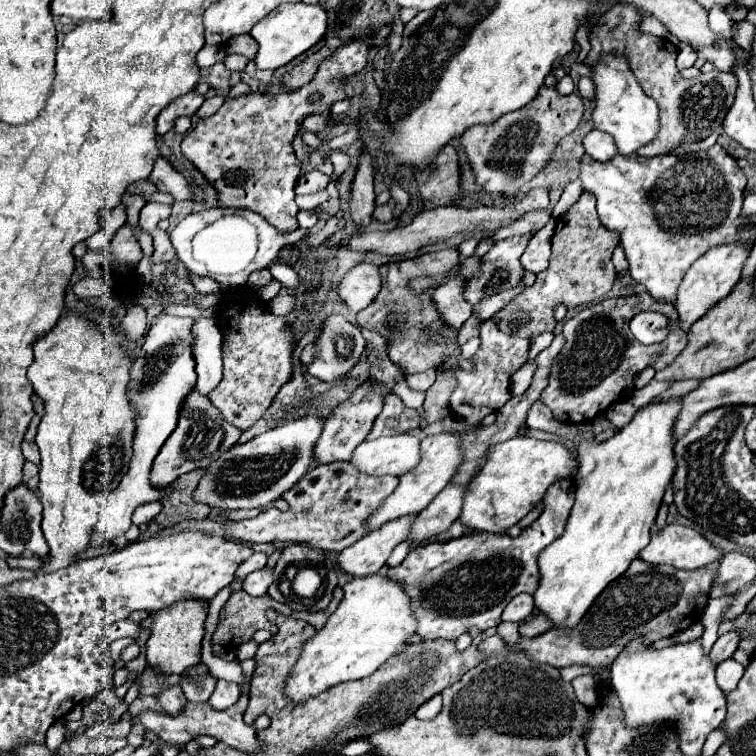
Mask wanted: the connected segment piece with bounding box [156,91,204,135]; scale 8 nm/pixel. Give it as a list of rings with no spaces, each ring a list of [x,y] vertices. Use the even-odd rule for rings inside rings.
[[[194,91],[178,97],[178,99],[172,101],[168,107],[164,107],[162,113],[158,115],[156,121],[160,121],[160,123],[156,123],[156,133],[158,133],[158,135],[168,133],[168,131],[174,127],[174,121],[176,121],[178,117],[184,117],[184,115],[186,115],[186,117],[192,117],[202,103],[204,103],[204,97],[198,95],[198,93],[194,93]]]

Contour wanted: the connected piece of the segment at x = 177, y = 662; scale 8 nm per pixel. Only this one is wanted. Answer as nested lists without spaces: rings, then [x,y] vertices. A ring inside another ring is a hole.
[[[186,599],[156,611],[152,623],[152,635],[146,641],[148,667],[152,667],[160,675],[182,675],[184,671],[188,671],[188,667],[200,663],[204,619],[206,619],[206,603],[196,599]]]

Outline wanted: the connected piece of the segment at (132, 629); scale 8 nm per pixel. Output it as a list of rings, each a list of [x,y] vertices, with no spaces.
[[[120,621],[120,623],[116,623],[116,625],[112,625],[112,627],[108,627],[106,629],[106,635],[108,635],[108,639],[120,639],[120,637],[132,637],[132,639],[138,639],[140,637],[140,625],[138,623],[134,623],[134,621]]]

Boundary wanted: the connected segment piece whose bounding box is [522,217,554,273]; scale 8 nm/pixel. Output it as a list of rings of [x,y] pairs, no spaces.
[[[554,217],[550,219],[550,223],[546,227],[542,227],[528,243],[524,255],[522,255],[522,265],[536,273],[536,271],[544,271],[548,267],[548,259],[550,259],[550,239],[554,233]]]

